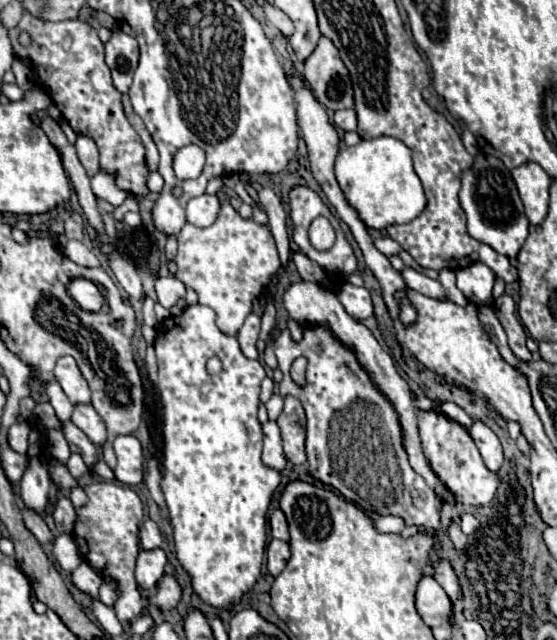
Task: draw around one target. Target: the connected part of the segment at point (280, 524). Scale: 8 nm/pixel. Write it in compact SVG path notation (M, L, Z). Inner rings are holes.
M274 509L274 511L272 511L272 515L270 515L270 527L272 527L272 537L274 537L274 539L290 541L288 523L286 523L286 517L284 517L282 509Z

